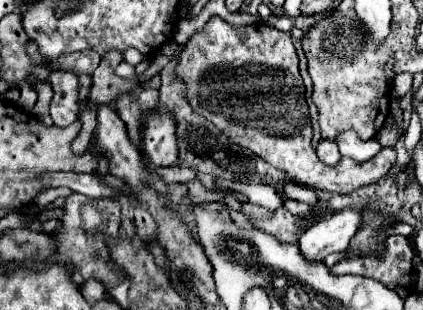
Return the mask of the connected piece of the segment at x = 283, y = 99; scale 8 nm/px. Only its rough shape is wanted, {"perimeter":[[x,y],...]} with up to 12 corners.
{"perimeter":[[212,17],[174,73],[196,113],[292,181],[352,193],[396,161],[324,165],[290,33]]}

